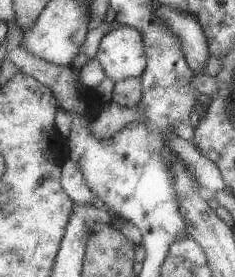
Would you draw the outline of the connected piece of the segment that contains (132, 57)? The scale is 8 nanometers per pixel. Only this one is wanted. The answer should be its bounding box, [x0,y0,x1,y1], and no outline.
[96,26,147,82]

